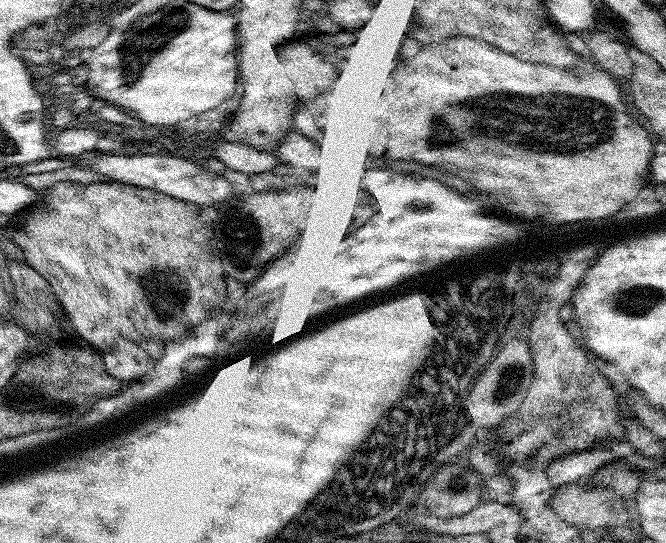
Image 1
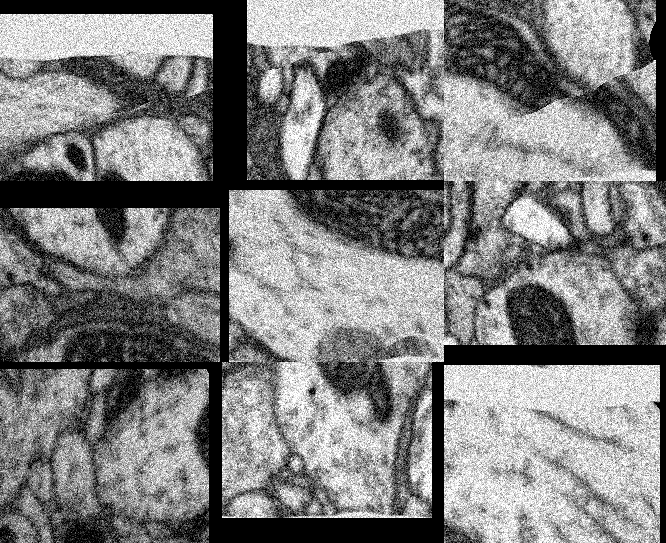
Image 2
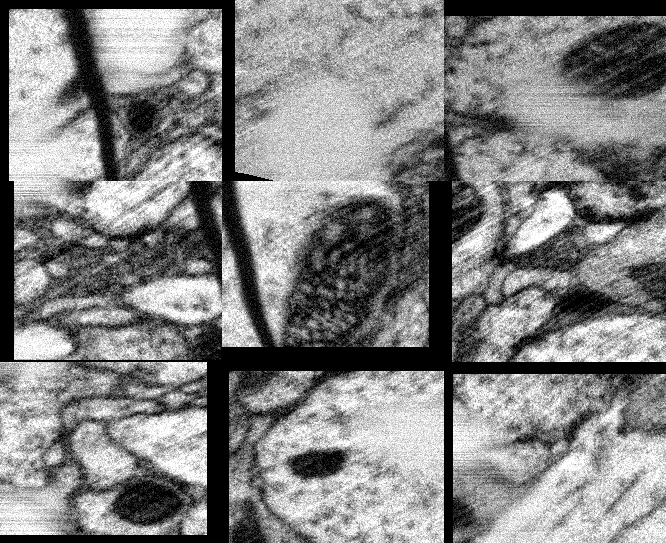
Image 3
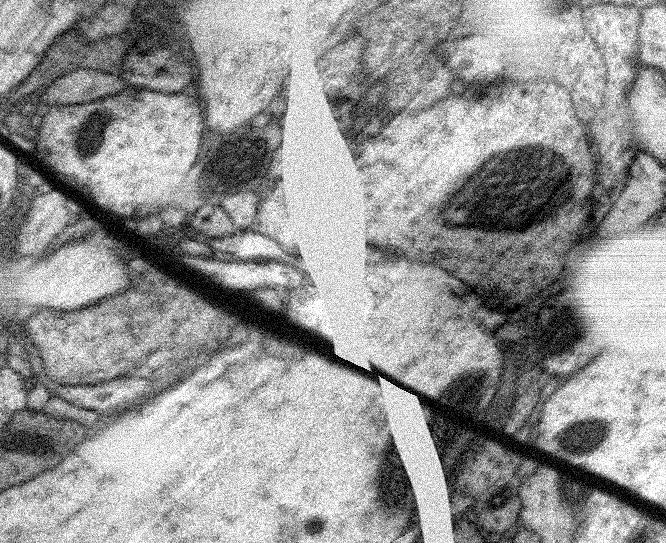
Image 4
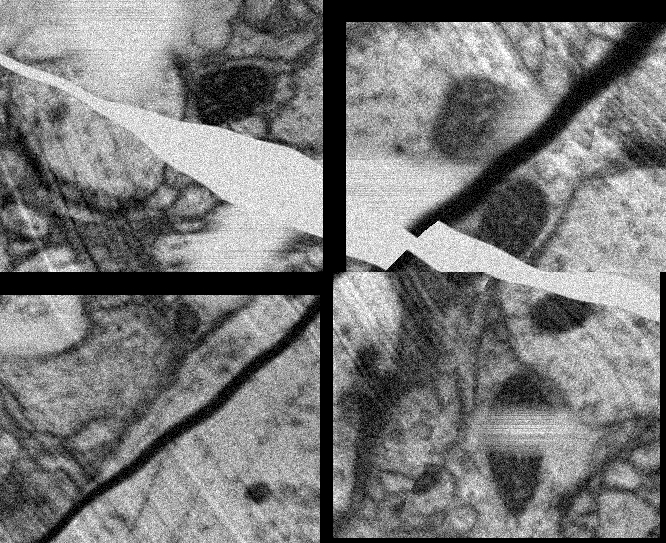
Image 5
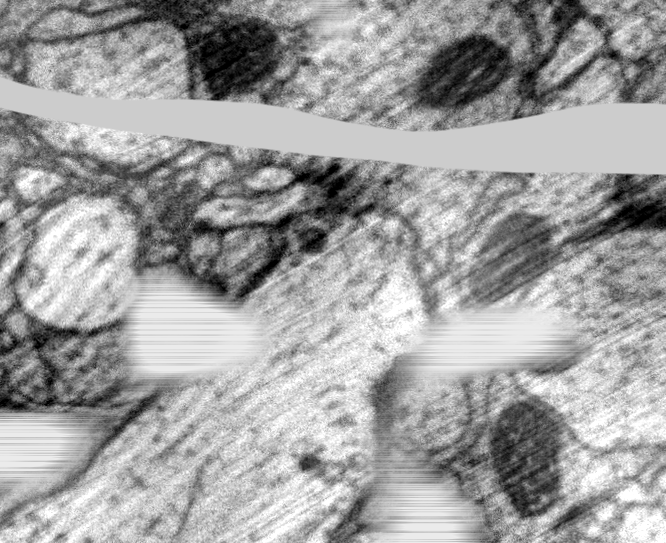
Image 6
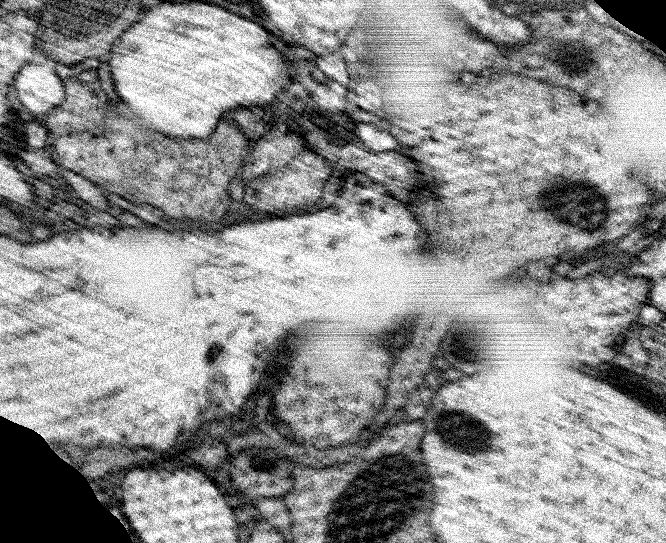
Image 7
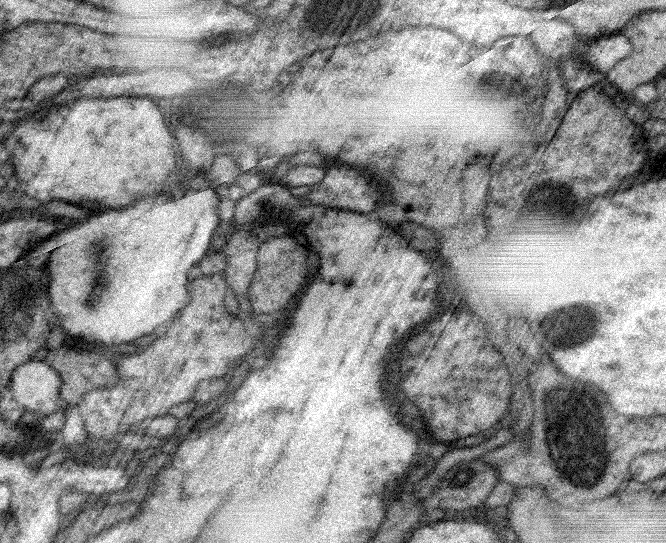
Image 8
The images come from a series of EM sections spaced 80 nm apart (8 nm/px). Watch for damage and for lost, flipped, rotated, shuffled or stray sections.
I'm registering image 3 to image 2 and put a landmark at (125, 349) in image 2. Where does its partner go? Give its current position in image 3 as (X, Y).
(385, 251)

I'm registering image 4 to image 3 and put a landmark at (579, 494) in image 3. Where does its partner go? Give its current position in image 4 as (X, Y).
(173, 428)

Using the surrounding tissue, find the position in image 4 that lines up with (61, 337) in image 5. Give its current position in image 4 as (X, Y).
(116, 292)

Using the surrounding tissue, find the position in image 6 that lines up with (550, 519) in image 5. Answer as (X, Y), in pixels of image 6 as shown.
(568, 526)

